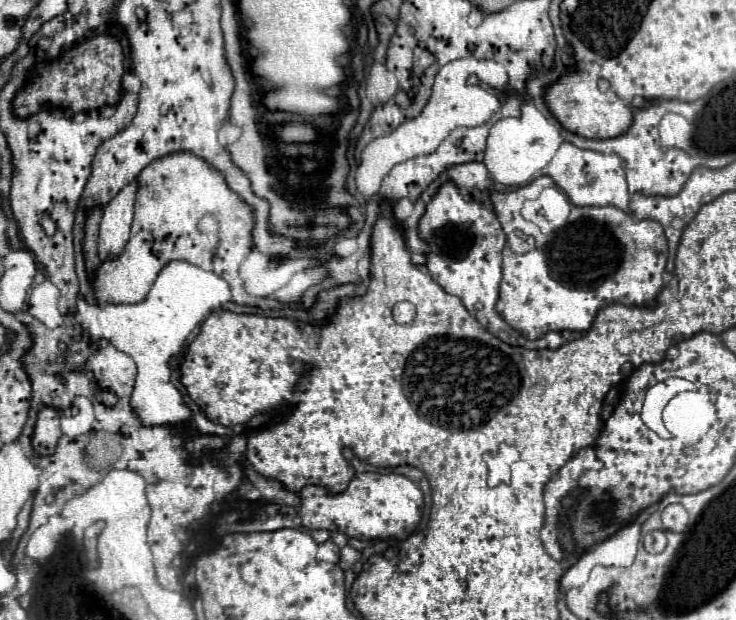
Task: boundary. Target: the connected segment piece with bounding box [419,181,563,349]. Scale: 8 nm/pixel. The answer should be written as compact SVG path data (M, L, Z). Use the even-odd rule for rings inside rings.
M443 183L433 199L427 203L425 213L419 221L419 235L427 245L425 267L433 279L451 295L457 295L465 309L495 337L501 341L525 347L525 349L545 349L559 347L563 337L557 333L547 333L541 339L529 341L513 331L495 311L495 301L501 283L501 251L505 247L505 233L497 215L483 203L465 199L453 183ZM487 323L487 325L485 325Z

